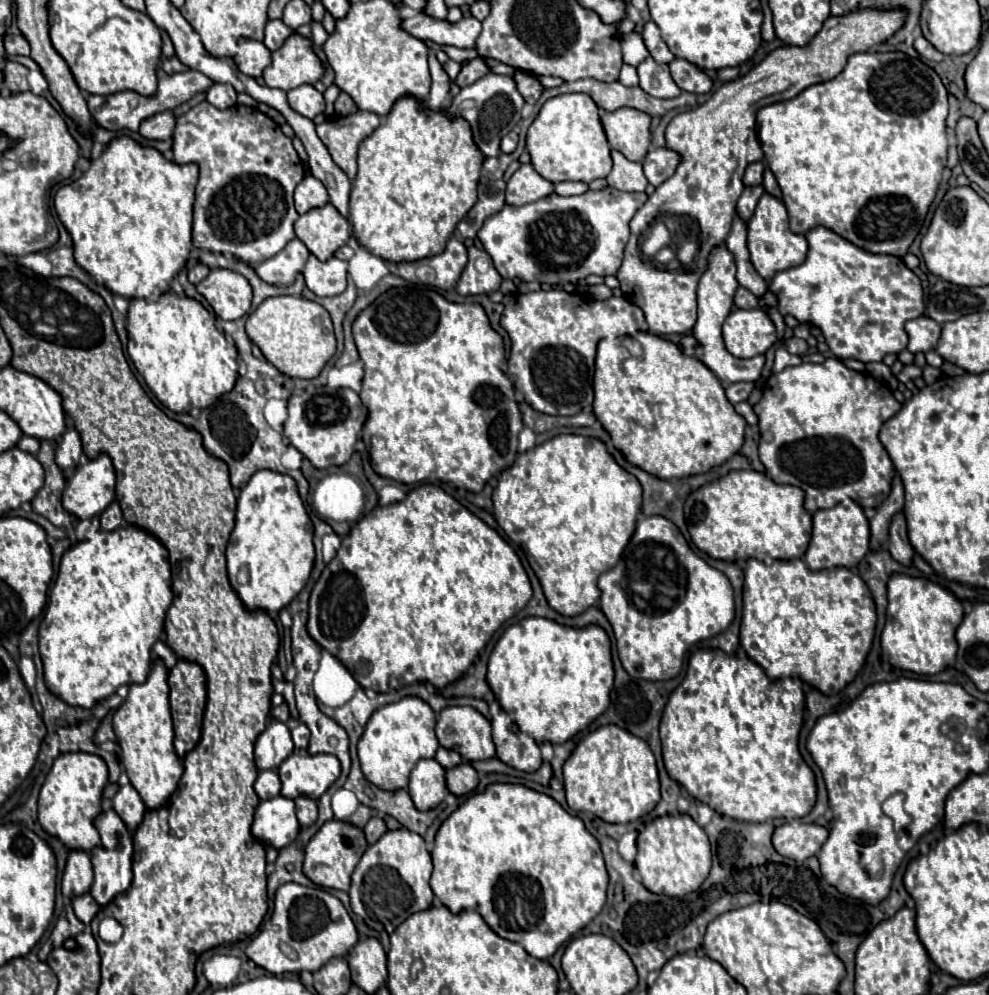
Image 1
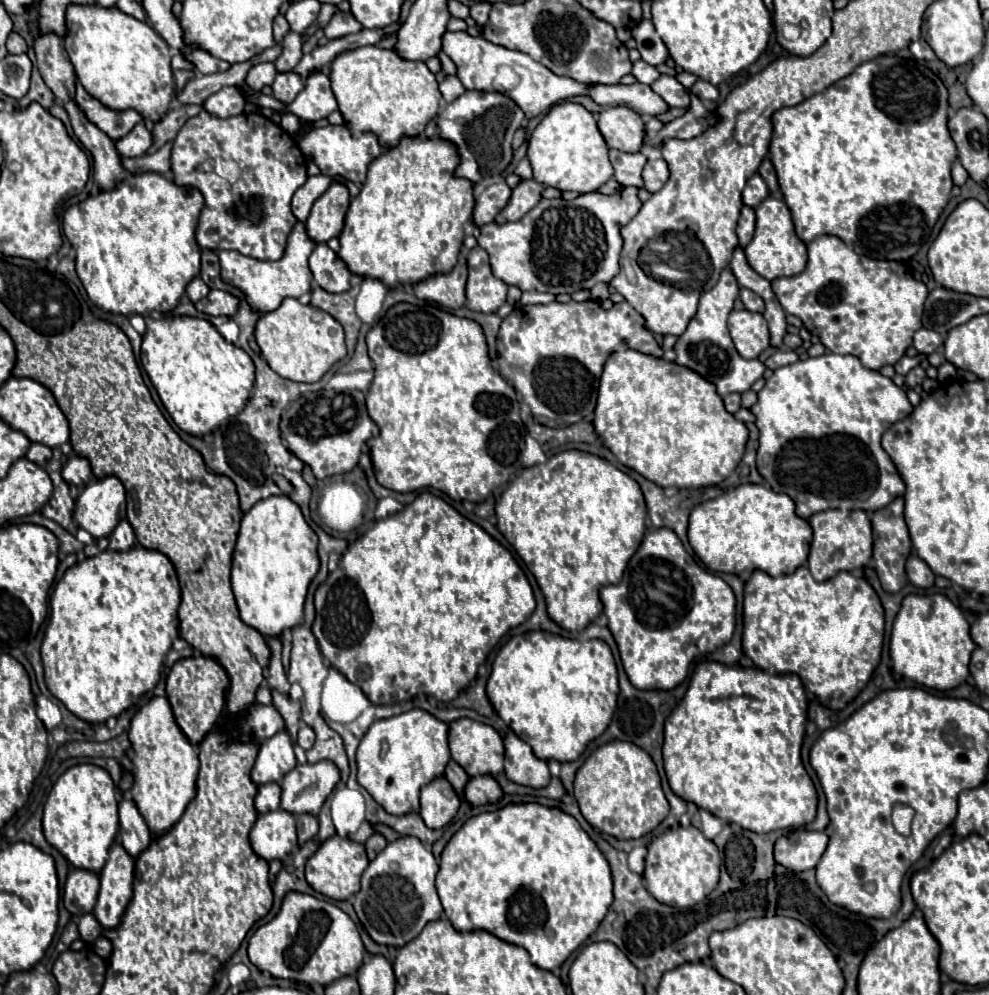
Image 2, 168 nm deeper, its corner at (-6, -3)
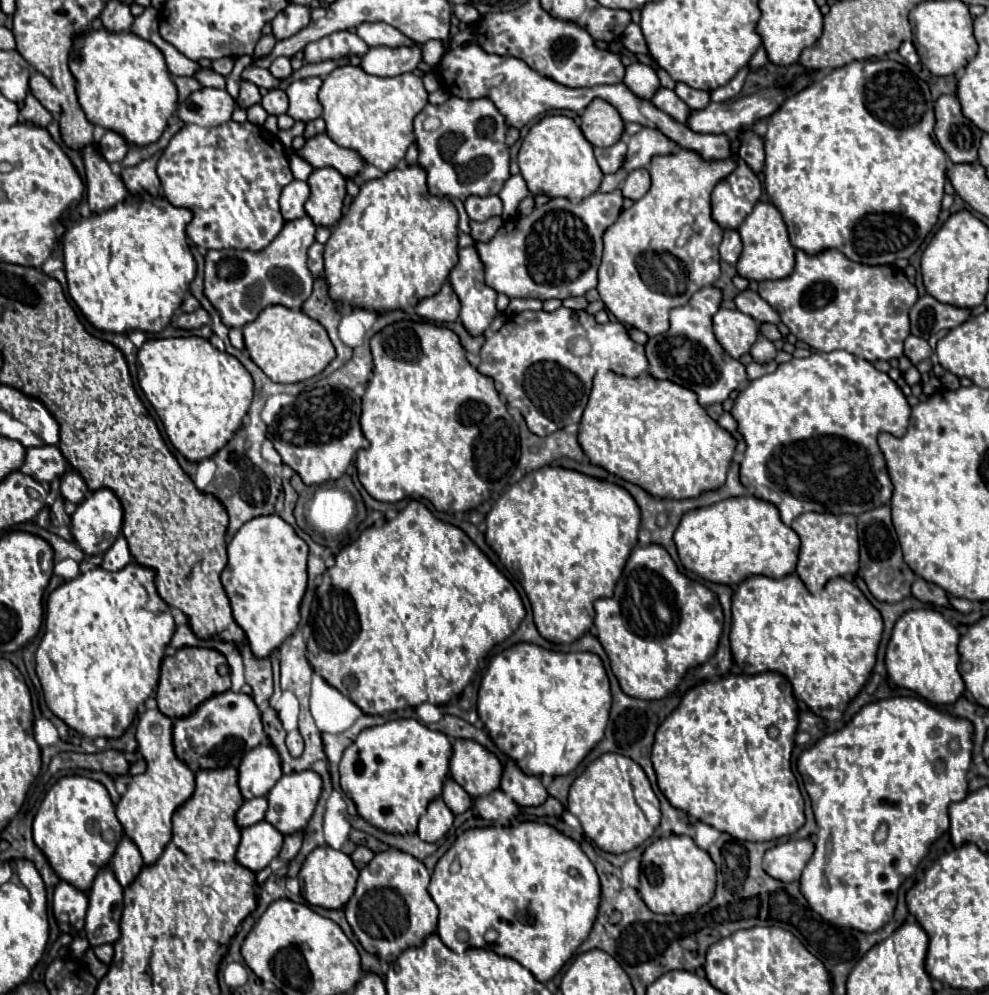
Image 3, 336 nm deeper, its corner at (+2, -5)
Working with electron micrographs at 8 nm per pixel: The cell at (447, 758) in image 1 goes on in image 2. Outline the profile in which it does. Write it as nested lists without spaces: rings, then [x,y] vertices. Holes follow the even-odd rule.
[[[450,760],[450,764],[446,766],[446,780],[452,784],[452,788],[458,792],[458,796],[464,794],[464,784],[470,780],[470,776],[464,772],[462,766],[458,766],[454,760]]]

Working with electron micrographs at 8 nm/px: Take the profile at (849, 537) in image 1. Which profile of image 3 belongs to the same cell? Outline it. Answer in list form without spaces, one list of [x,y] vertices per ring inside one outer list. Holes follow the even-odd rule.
[[[808,512],[800,514],[792,522],[792,528],[802,540],[796,570],[792,574],[798,574],[812,594],[822,590],[830,578],[854,574],[858,570],[858,532],[856,518],[852,514],[836,516],[828,512],[826,514]]]

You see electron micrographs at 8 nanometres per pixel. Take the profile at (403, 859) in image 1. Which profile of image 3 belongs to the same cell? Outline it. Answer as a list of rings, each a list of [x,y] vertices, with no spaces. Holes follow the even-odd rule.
[[[384,850],[378,852],[368,866],[360,870],[354,896],[344,906],[346,920],[352,926],[360,944],[374,956],[394,962],[408,946],[420,946],[424,938],[436,932],[438,906],[428,894],[430,872],[408,852]]]

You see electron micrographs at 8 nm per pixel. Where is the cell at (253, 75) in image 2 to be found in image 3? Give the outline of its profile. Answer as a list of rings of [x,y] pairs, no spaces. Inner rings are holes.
[[[242,80],[240,82],[240,96],[236,100],[236,104],[240,108],[248,108],[252,104],[260,102],[260,92],[258,92],[258,86],[254,82],[248,82],[248,80]]]

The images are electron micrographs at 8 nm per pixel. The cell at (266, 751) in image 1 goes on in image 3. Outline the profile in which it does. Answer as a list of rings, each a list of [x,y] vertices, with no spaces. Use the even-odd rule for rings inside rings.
[[[260,744],[244,754],[238,768],[238,786],[244,798],[266,796],[282,776],[282,762],[274,746]]]

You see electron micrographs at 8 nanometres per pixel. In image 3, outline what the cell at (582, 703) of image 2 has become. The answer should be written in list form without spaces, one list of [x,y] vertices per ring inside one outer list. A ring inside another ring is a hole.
[[[520,642],[496,654],[480,682],[478,716],[496,746],[526,774],[572,772],[602,740],[612,694],[604,664],[594,652],[556,652]]]

